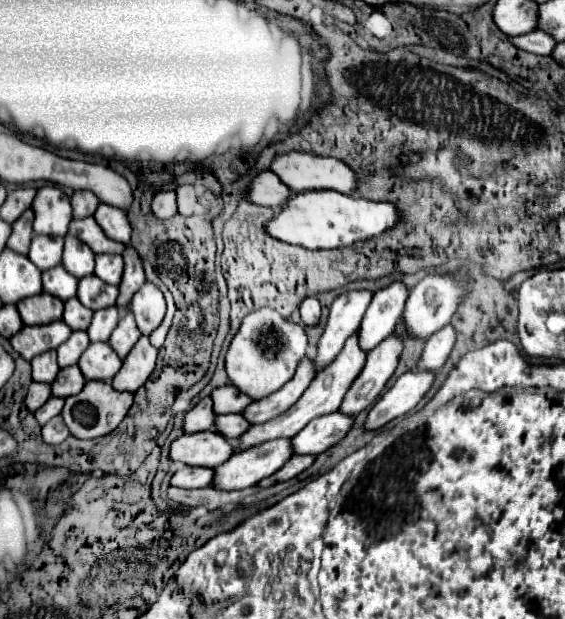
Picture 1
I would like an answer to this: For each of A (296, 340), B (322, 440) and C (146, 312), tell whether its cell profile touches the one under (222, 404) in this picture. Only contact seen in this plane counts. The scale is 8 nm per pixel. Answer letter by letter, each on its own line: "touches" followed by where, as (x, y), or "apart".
A: touches (241, 391)
B: apart
C: apart

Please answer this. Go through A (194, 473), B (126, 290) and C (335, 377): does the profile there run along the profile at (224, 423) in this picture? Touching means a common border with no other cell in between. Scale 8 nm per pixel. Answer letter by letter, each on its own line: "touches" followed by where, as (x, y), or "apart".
A: apart
B: apart
C: touches (244, 432)

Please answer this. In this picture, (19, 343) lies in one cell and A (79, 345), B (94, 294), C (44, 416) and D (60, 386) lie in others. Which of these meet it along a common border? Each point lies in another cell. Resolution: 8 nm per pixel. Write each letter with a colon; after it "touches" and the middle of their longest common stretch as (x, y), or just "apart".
A: touches (65, 341)
B: apart
C: apart
D: apart

